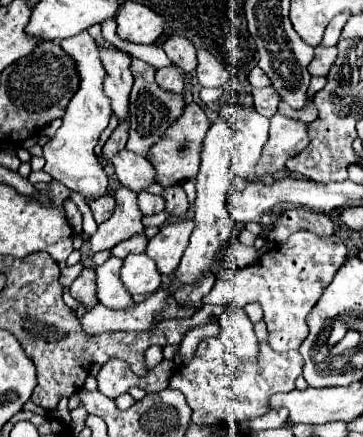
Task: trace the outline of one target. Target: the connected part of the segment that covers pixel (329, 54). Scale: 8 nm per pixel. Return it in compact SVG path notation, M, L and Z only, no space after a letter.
M319 47L315 49L315 57L309 63L309 73L315 77L325 77L337 59L337 47Z

